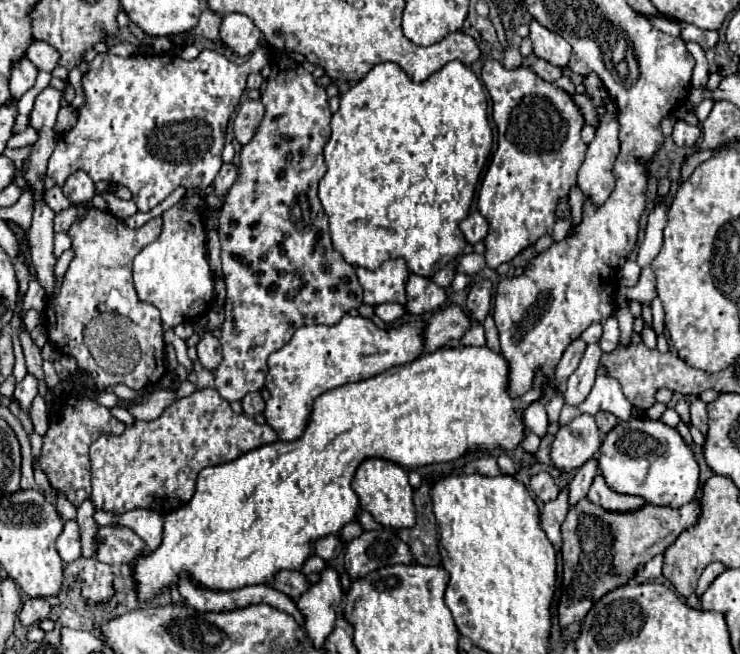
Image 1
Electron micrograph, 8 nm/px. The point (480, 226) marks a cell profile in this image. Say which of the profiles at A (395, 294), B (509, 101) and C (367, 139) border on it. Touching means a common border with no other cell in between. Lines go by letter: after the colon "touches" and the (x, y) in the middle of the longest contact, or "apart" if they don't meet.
A: apart
B: touches (487, 223)
C: touches (461, 230)

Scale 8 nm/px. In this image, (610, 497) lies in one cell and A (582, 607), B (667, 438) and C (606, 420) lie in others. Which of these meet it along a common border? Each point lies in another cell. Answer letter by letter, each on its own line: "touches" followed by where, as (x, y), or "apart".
A: touches (613, 511)
B: touches (620, 493)
C: apart

